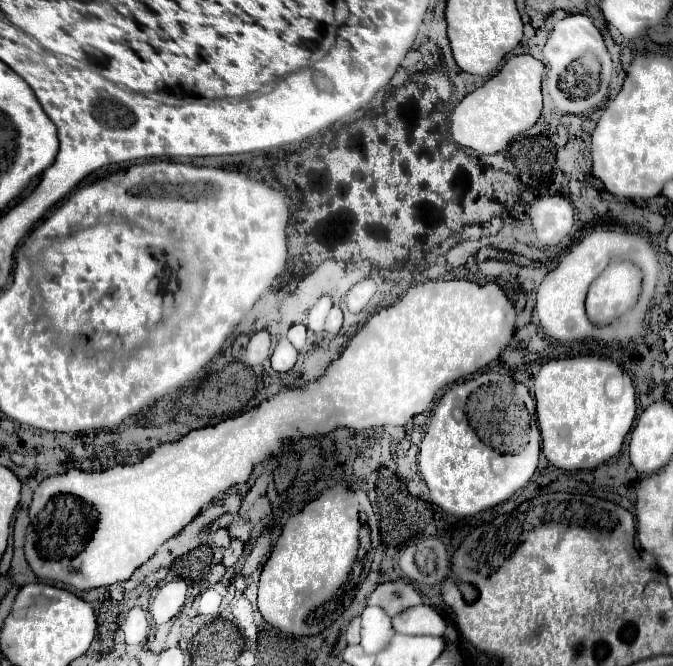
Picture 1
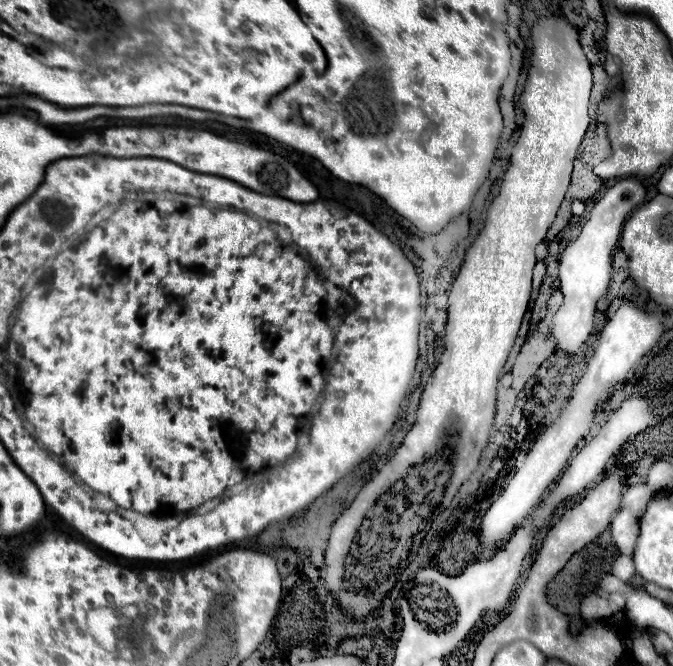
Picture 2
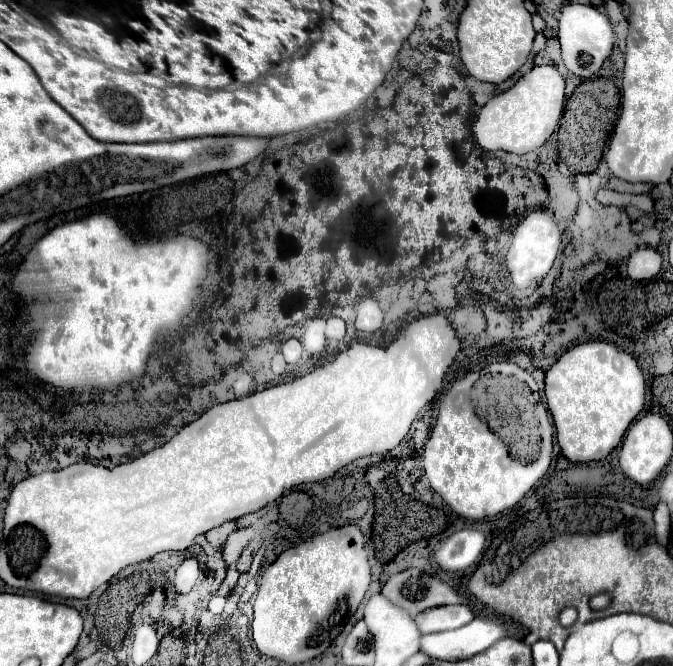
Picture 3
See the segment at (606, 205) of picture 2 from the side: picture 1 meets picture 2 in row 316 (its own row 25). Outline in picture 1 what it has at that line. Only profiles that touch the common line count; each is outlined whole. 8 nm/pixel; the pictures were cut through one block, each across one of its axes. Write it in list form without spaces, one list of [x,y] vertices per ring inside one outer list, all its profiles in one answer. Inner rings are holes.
[[[570,14],[556,22],[542,54],[546,60],[546,88],[558,112],[582,114],[606,100],[614,66],[602,34],[586,14]]]

